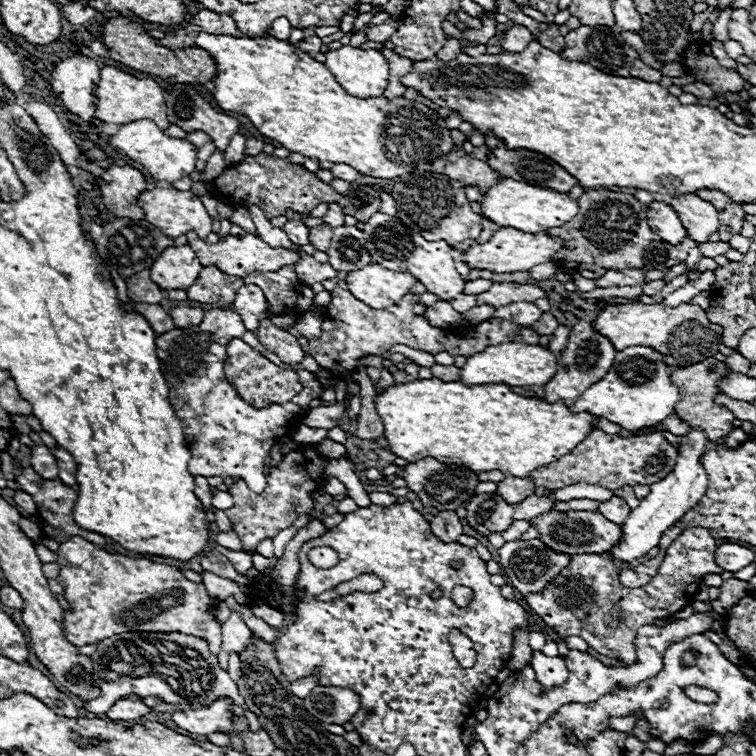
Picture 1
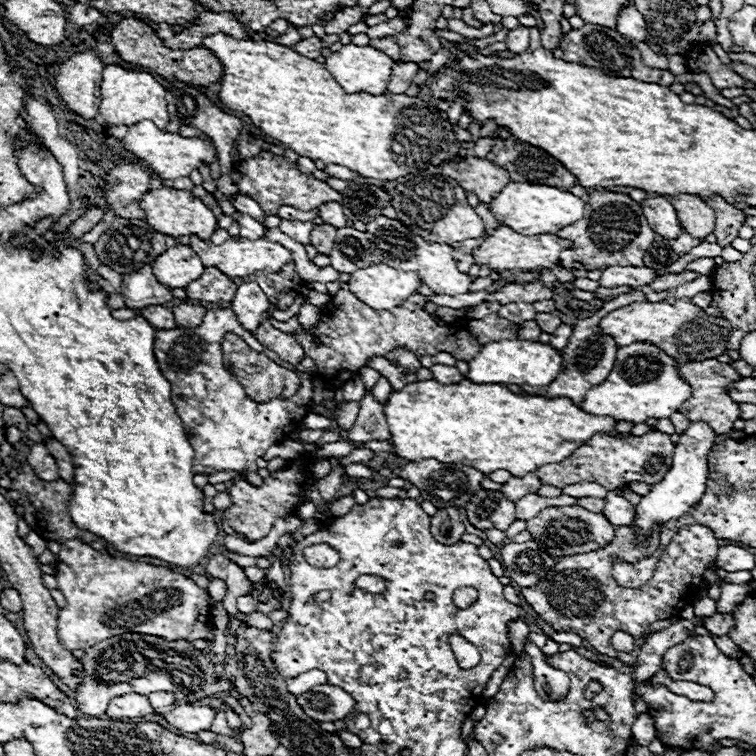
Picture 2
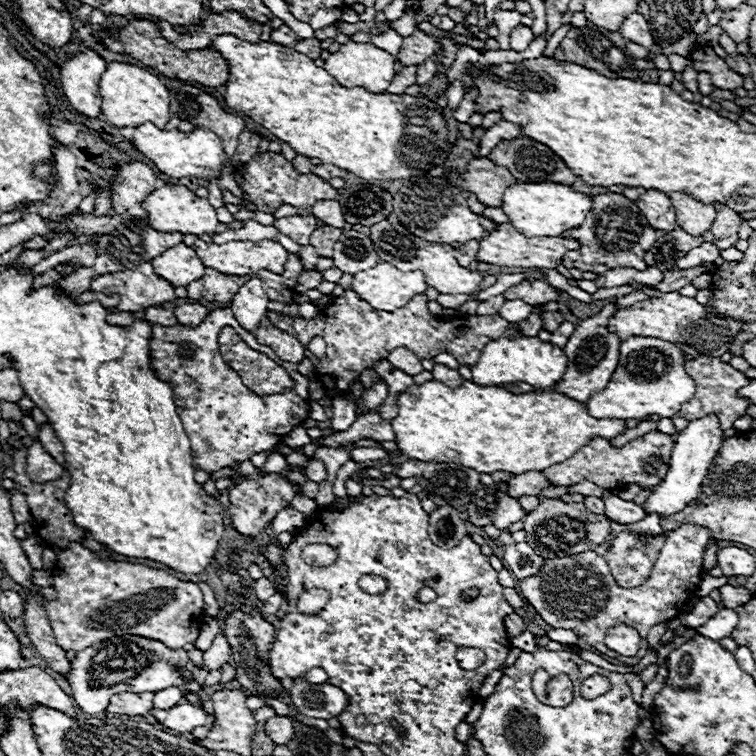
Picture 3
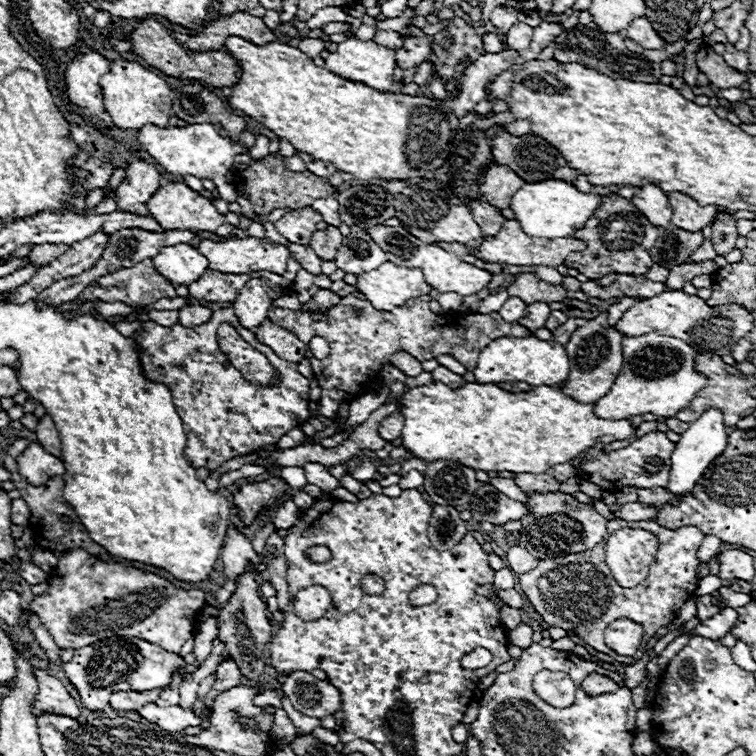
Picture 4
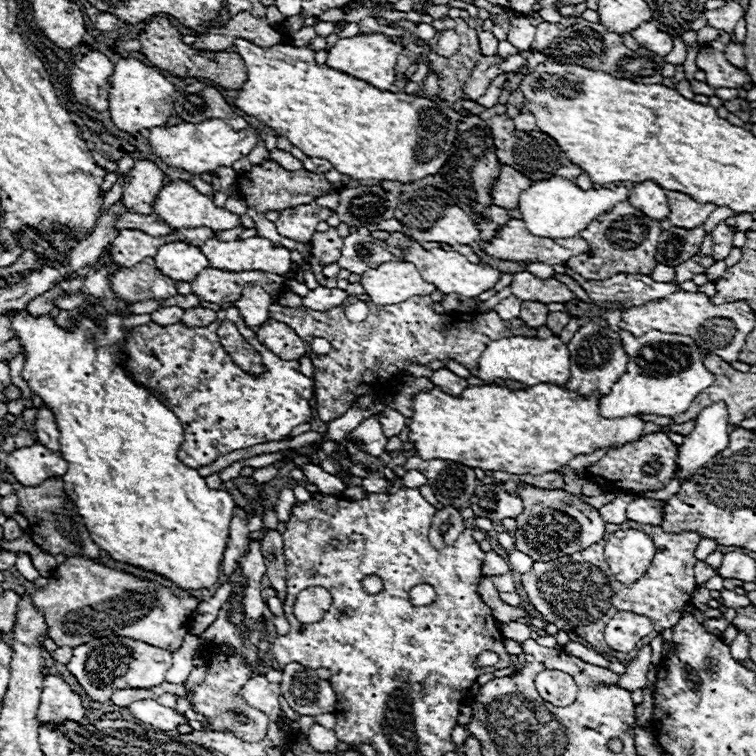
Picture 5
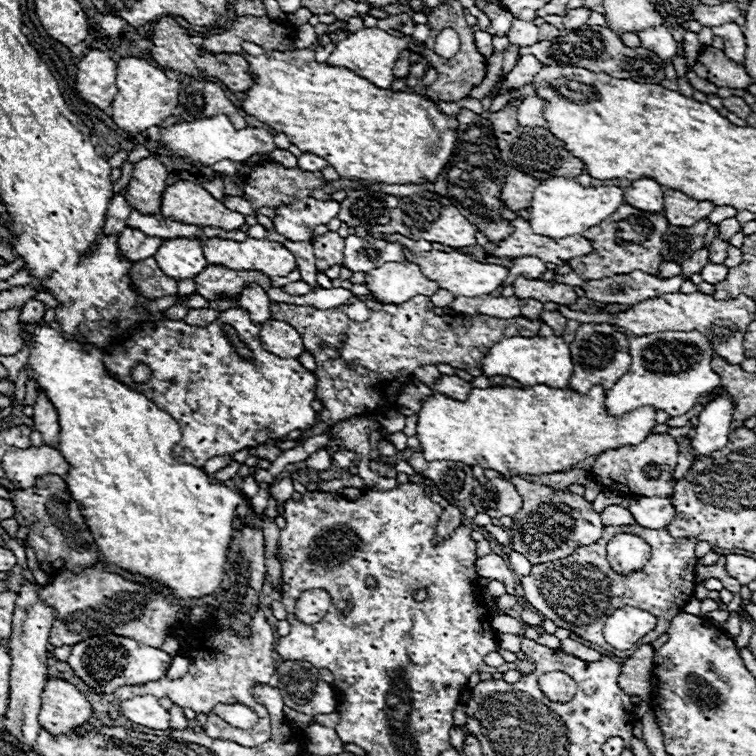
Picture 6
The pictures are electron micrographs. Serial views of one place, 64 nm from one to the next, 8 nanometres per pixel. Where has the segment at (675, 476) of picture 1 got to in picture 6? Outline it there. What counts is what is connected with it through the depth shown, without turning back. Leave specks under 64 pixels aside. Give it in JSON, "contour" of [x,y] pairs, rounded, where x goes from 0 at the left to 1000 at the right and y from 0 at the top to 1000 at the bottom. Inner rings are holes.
{"contour":[[[947,526],[923,548],[921,574],[913,579],[915,603],[929,608],[963,587],[968,561],[968,532],[963,526]]]}

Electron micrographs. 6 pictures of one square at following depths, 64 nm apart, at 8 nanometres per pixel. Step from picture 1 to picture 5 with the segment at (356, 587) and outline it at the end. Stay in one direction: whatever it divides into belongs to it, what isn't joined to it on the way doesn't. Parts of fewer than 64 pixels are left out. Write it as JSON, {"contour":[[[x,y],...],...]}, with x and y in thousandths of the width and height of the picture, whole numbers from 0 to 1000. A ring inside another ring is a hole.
{"contour":[[[484,762],[481,767],[479,767],[479,775],[481,775],[481,780],[487,783],[487,786],[500,786],[500,783],[505,783],[505,767],[500,765],[500,762]]]}

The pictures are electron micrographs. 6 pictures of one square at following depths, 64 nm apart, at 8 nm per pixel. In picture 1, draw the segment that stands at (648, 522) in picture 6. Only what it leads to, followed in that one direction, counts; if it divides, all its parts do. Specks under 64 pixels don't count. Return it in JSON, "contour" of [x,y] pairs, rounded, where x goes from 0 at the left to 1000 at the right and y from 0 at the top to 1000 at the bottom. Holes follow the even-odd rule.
{"contour":[[[812,656],[812,659],[804,661],[804,664],[796,664],[788,677],[799,680],[802,685],[807,685],[807,690],[817,690],[817,696],[823,696],[823,693],[828,690],[828,685],[833,683],[831,667],[828,667],[823,659],[817,659],[817,656]]]}

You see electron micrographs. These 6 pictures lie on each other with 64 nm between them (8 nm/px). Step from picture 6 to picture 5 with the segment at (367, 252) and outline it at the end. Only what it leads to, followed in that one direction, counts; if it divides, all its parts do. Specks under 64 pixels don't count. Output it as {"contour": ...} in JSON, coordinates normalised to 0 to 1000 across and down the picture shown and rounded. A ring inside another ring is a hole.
{"contour":[[[468,307],[455,315],[452,336],[444,349],[460,360],[481,362],[484,357],[516,344],[521,344],[521,339],[511,331],[511,323],[505,317]]]}

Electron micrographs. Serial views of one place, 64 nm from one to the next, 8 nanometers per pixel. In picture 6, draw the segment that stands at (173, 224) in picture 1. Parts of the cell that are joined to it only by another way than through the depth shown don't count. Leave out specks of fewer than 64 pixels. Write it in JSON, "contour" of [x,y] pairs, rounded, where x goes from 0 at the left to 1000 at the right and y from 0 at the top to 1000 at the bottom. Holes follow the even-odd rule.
{"contour":[[[235,238],[233,243],[220,246],[212,267],[212,283],[233,294],[294,304],[315,304],[323,296],[320,283],[302,278],[265,243],[251,238]]]}

